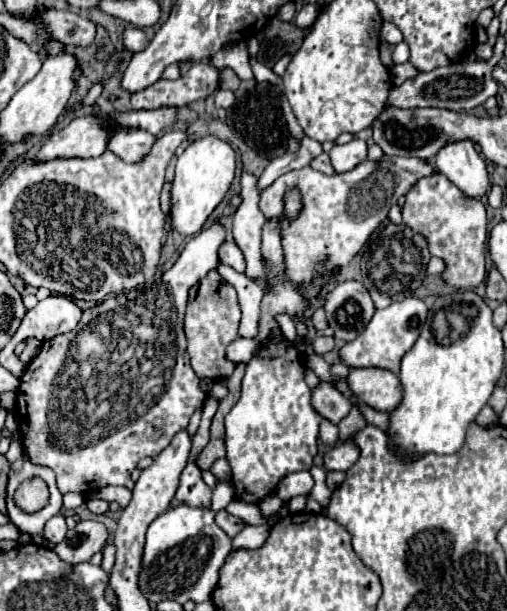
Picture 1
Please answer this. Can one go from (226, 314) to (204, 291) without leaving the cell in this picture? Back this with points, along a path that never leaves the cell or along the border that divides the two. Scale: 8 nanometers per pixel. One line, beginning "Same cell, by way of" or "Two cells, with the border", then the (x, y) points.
Same cell, by way of (216, 301)

